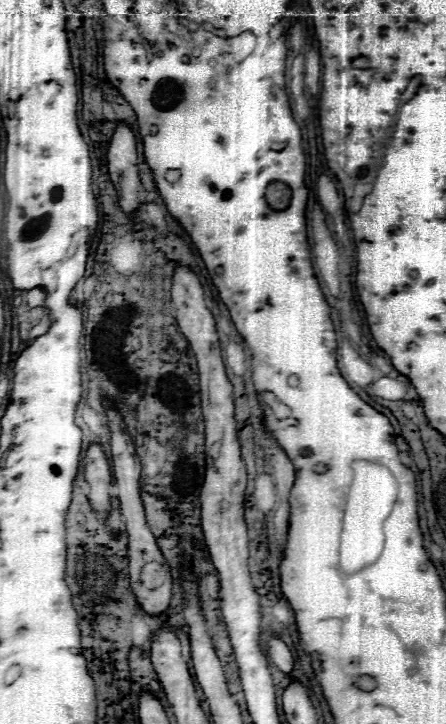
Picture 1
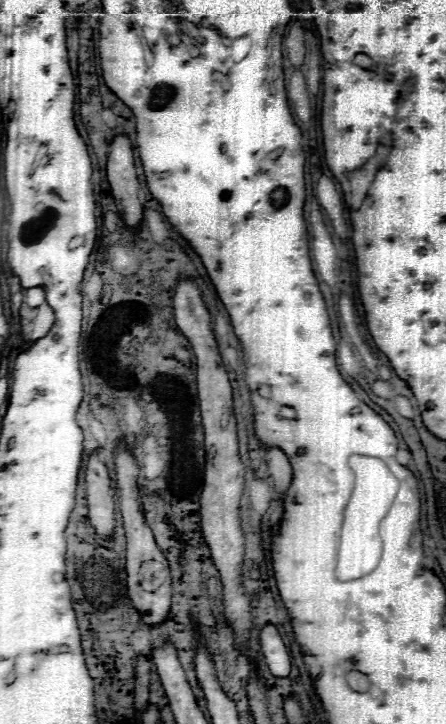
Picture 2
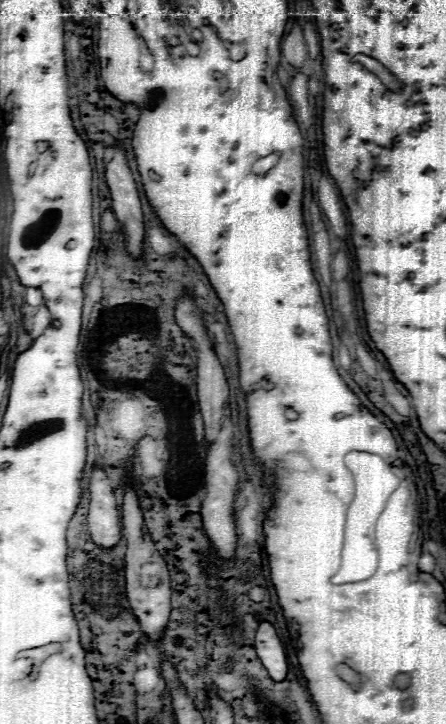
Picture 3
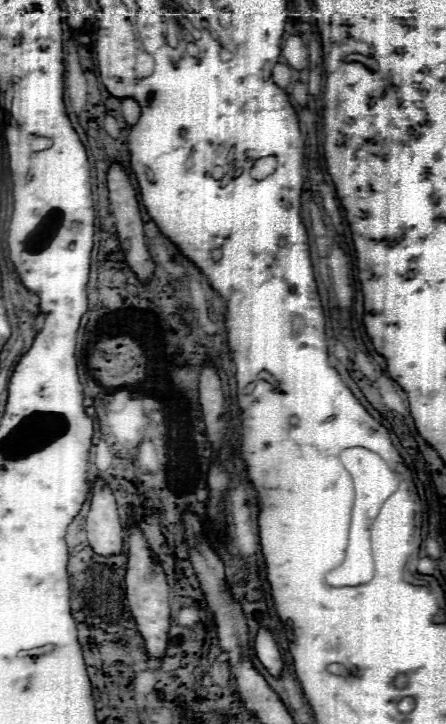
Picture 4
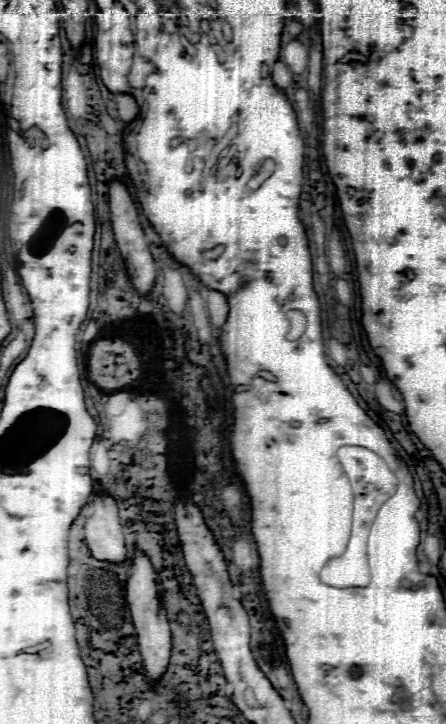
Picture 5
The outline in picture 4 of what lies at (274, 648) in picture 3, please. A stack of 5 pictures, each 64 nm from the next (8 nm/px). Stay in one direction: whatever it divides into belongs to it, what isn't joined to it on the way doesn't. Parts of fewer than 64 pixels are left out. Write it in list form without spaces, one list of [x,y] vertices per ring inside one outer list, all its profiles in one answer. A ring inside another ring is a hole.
[[[264,628],[256,636],[256,656],[270,670],[270,674],[274,674],[274,676],[280,674],[282,664],[276,662],[276,660],[280,660],[280,652],[276,648],[276,642],[274,642],[272,634],[268,630],[264,630]]]

